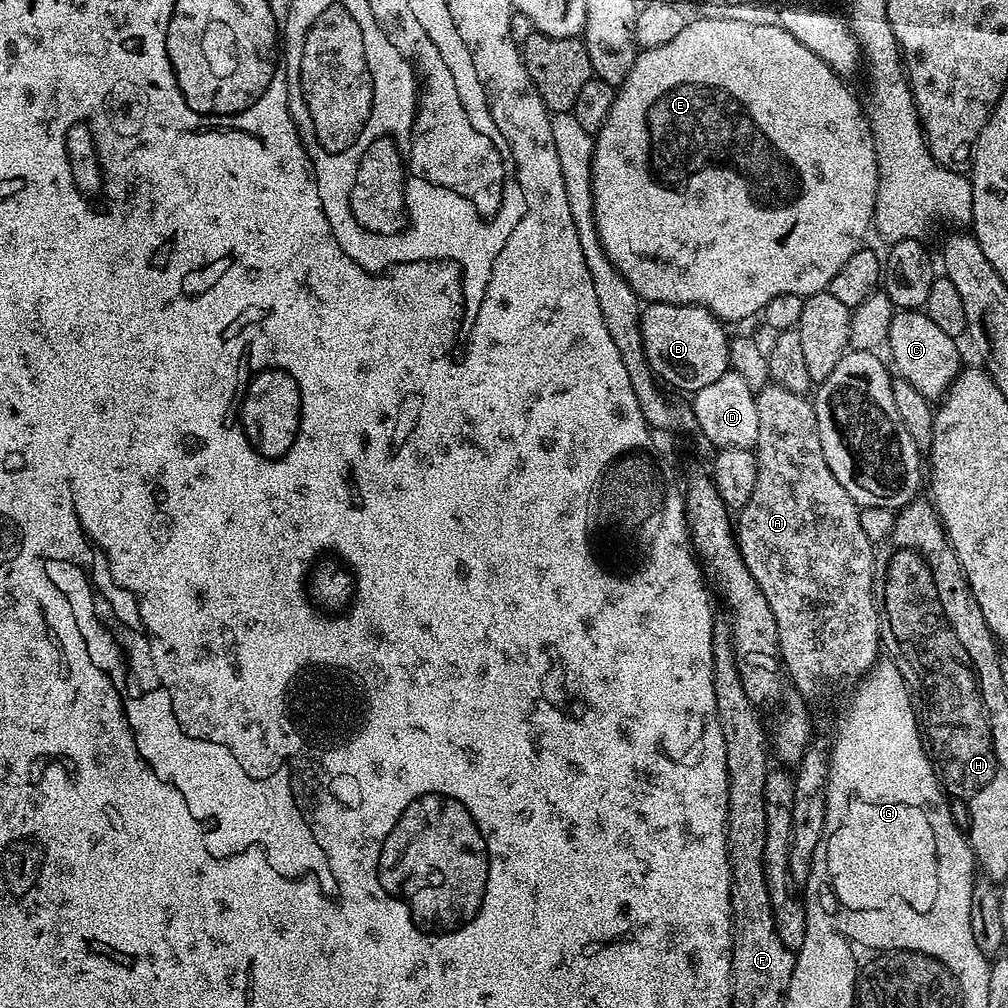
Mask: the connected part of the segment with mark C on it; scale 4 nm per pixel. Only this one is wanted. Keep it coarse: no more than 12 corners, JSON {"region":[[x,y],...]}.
{"region":[[900,310],[886,352],[901,380],[939,401],[962,361],[922,310]]}

